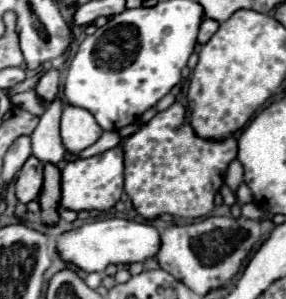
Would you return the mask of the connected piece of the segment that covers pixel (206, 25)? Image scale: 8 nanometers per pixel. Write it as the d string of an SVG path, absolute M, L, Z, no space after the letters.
M205 17L201 21L201 25L199 25L199 37L197 37L197 41L199 43L207 43L211 39L211 35L217 31L217 27L219 27L219 23L215 19L207 19Z

